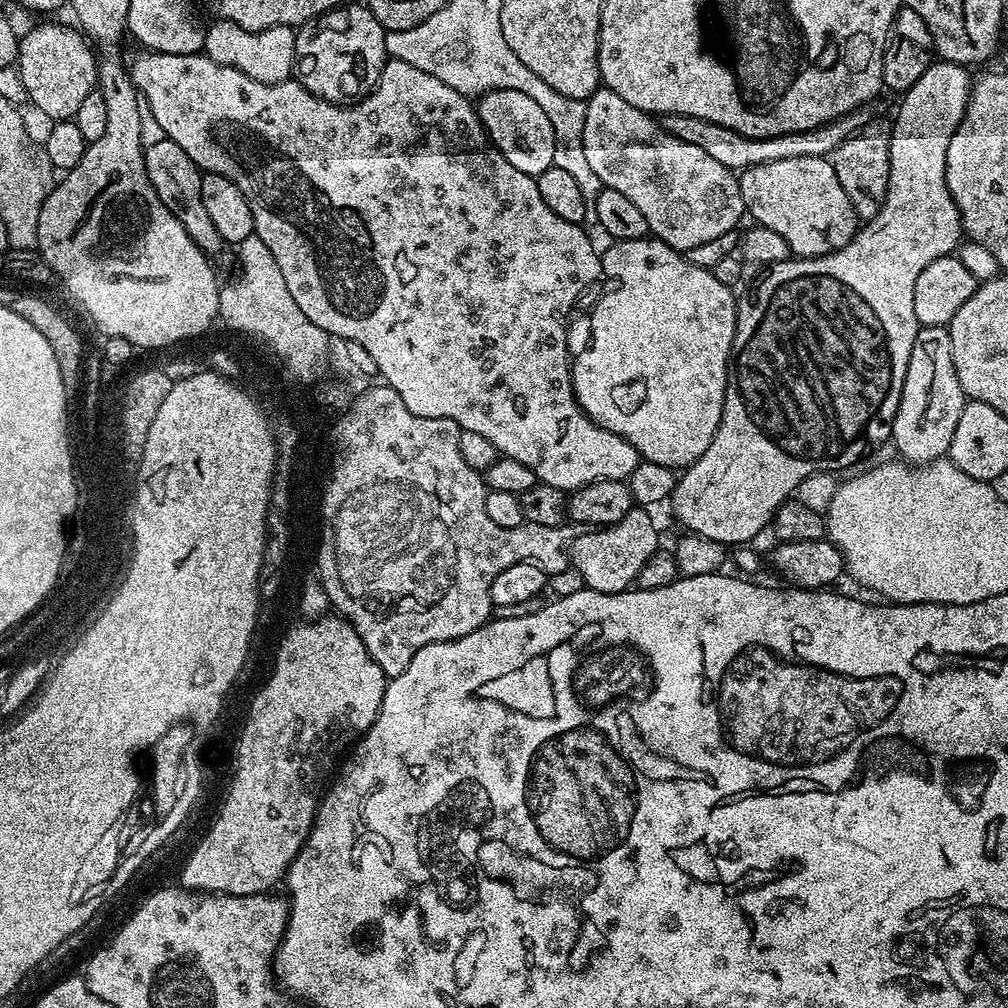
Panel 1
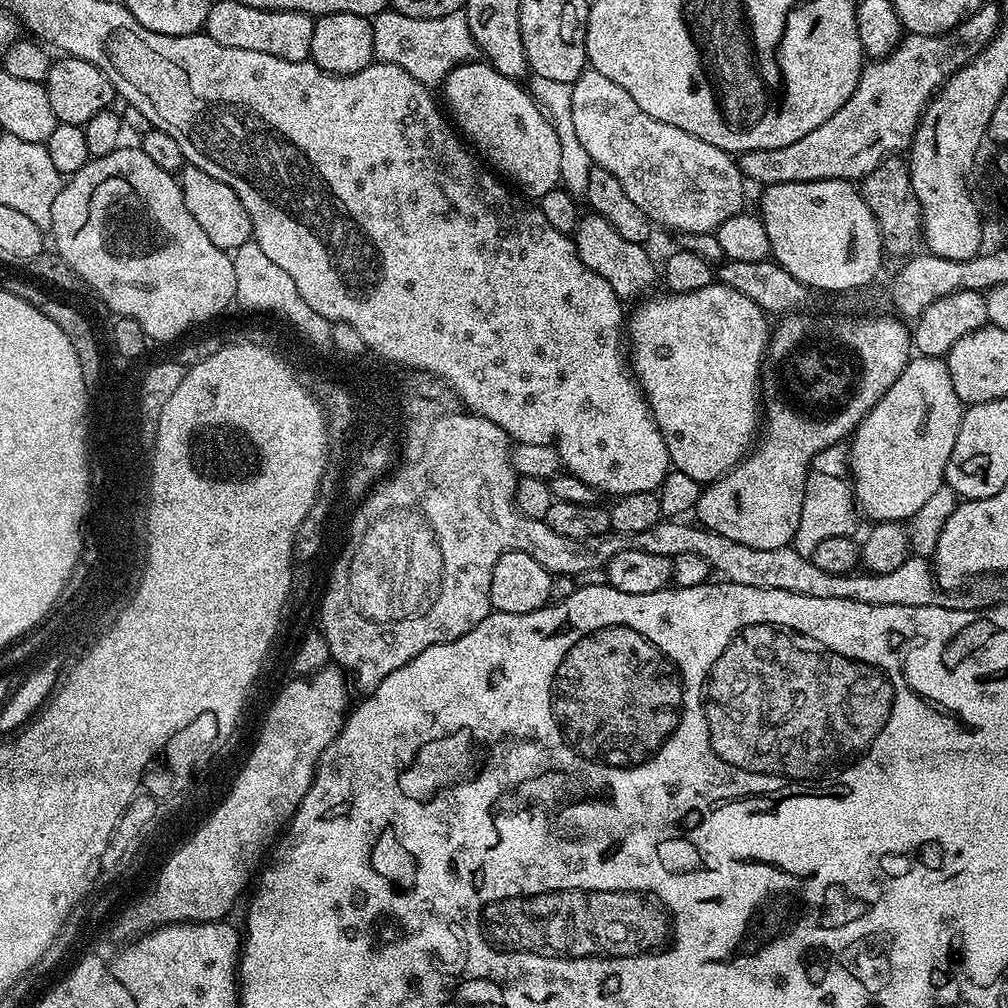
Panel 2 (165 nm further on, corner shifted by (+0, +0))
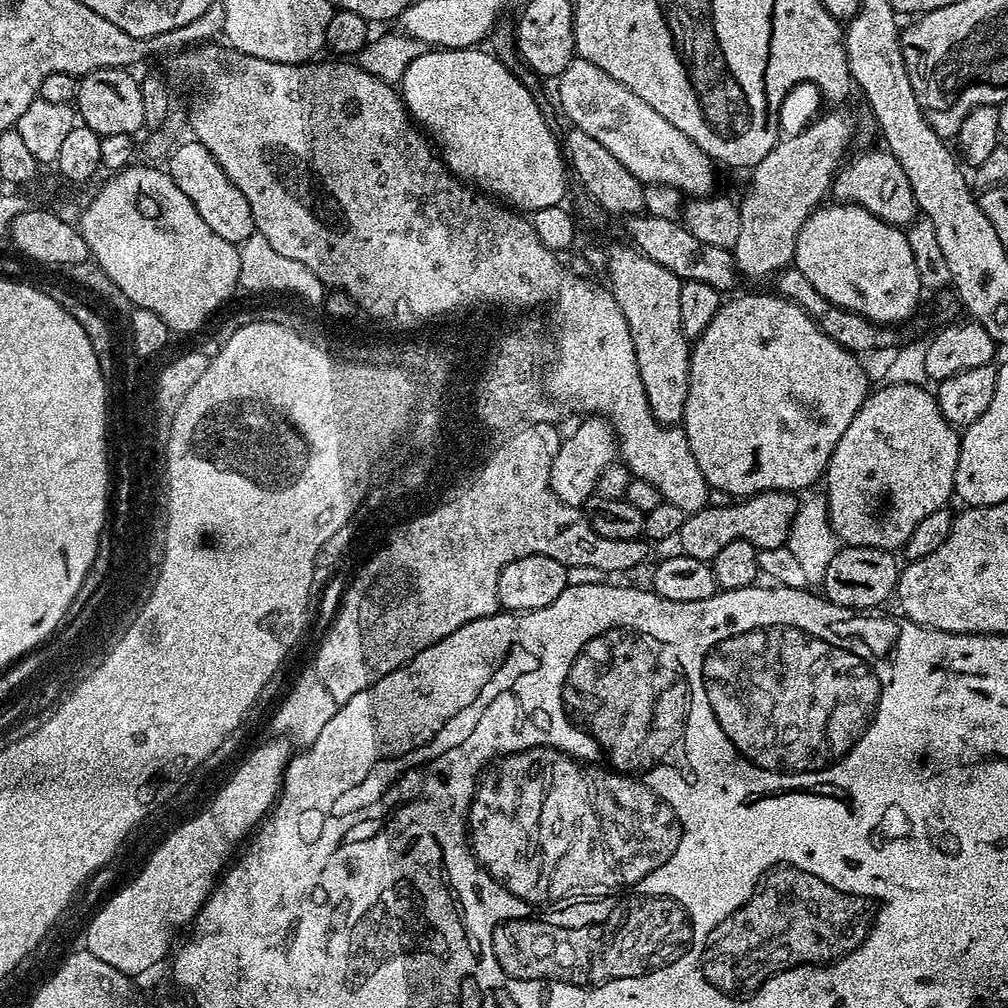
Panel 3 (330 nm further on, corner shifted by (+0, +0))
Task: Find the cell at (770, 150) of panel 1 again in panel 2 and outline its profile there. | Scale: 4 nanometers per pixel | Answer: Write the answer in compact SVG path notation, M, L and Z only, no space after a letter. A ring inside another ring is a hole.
M986 2L956 28L937 36L908 34L886 58L865 63L854 94L818 130L810 130L790 146L750 150L738 156L745 181L759 186L782 182L847 180L860 182L888 157L903 153L912 142L929 100L959 68L964 68L996 36L1001 9Z

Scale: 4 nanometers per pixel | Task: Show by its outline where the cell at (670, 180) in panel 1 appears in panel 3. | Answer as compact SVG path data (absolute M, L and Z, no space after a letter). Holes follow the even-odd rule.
M579 58L572 59L570 66L566 66L564 73L558 77L558 84L560 108L572 119L571 127L586 130L590 138L602 142L602 146L606 146L606 150L610 150L610 154L614 154L614 158L618 158L618 162L622 162L622 166L626 166L626 170L630 170L630 174L634 174L634 178L638 178L641 184L674 187L688 198L713 195L712 187L716 184L717 165L712 157L707 156L697 144L690 142L690 138L686 138L686 134L678 130L678 126L666 122L666 118L658 114L658 110L646 106L646 102L642 102L642 98L638 98L634 90L622 86L622 82L610 78L610 74L598 70L594 62L586 62Z

